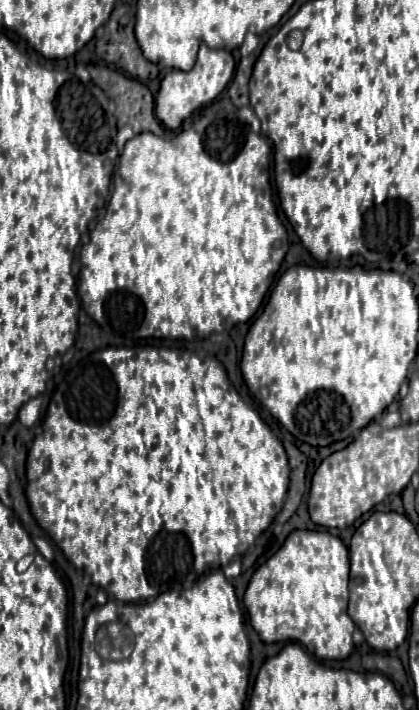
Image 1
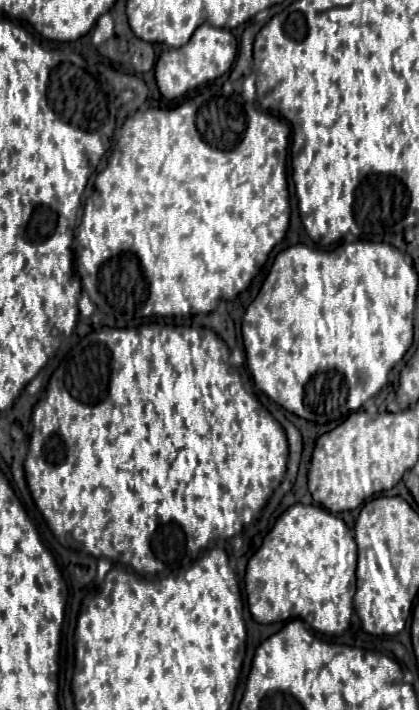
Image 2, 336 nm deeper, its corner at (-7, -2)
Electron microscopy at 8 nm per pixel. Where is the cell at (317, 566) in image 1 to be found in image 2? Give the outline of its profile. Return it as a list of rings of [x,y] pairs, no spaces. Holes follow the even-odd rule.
[[[295,503],[281,513],[273,529],[263,537],[261,547],[247,563],[245,591],[251,615],[257,623],[277,623],[287,619],[303,619],[307,627],[323,635],[341,635],[349,627],[356,590],[357,545],[347,525],[317,505]]]

